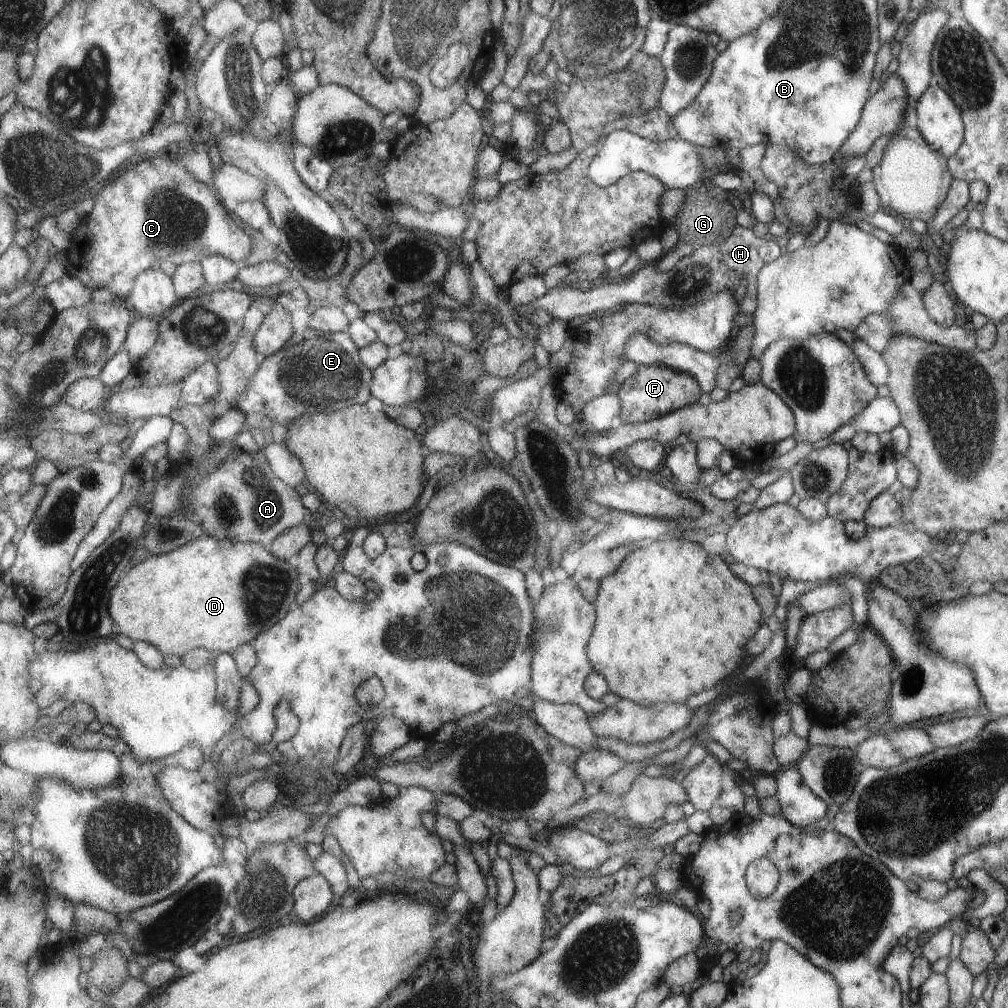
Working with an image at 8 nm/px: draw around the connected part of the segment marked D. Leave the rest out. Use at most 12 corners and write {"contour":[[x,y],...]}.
{"contour":[[207,535],[129,570],[116,632],[182,658],[282,621],[295,561]]}

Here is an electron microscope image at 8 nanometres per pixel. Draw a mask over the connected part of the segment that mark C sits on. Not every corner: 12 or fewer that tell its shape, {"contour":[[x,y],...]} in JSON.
{"contour":[[170,149],[107,184],[68,272],[122,300],[251,236]]}

